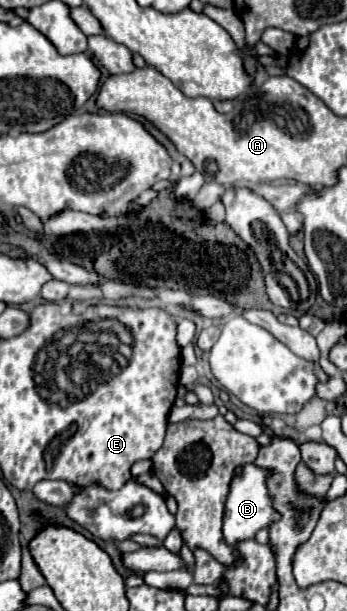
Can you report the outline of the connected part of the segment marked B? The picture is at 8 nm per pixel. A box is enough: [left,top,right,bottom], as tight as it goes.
[225,464,279,546]

